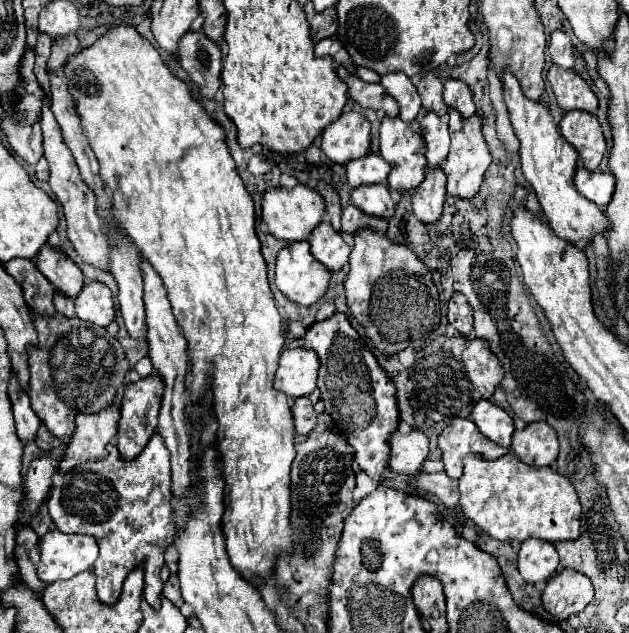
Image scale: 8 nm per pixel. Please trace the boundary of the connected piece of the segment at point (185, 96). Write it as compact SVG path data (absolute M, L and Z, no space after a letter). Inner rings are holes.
M117 26L107 30L105 36L101 36L93 46L83 48L81 52L73 54L73 58L69 58L69 62L65 62L63 66L65 78L69 82L69 90L75 96L75 108L77 114L81 118L81 126L83 132L99 160L99 168L101 168L101 178L105 182L107 188L113 190L113 204L117 210L117 216L127 232L129 238L133 238L133 242L139 246L141 254L145 256L145 260L157 270L157 274L163 278L163 284L167 288L169 294L169 302L173 306L173 314L175 320L179 324L179 328L183 330L183 336L187 338L189 344L189 352L191 352L191 368L193 368L193 400L199 400L203 390L205 390L205 382L207 386L213 388L213 412L217 416L219 422L219 430L217 430L217 448L221 454L221 462L223 462L223 480L225 480L225 514L221 520L221 528L225 534L225 542L227 542L227 554L231 558L231 564L243 574L243 578L253 580L255 576L259 576L261 580L269 578L273 568L275 568L275 558L277 552L287 552L291 546L291 526L289 526L289 514L291 514L291 500L289 500L289 470L291 470L291 462L295 458L295 428L293 428L293 418L291 418L291 408L287 404L287 396L279 390L273 388L273 376L275 370L279 366L279 354L283 350L283 326L281 326L281 316L275 308L275 298L273 292L269 288L267 282L267 266L265 260L261 258L261 244L255 232L255 206L253 206L253 198L247 194L243 180L239 178L237 170L235 170L235 162L229 156L227 144L225 144L225 130L219 122L215 122L205 108L191 96L189 86L175 78L173 72L169 70L169 66L163 62L161 54L157 52L157 48L143 38L133 26Z

